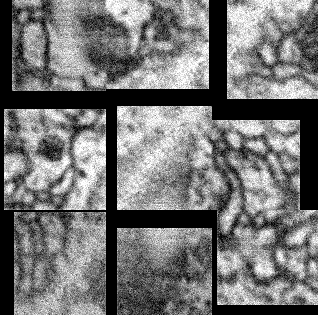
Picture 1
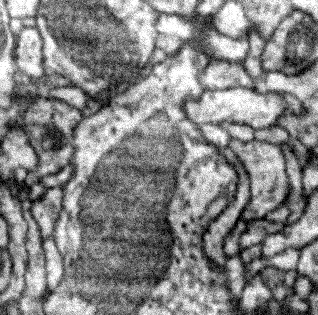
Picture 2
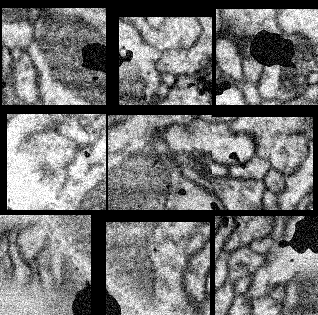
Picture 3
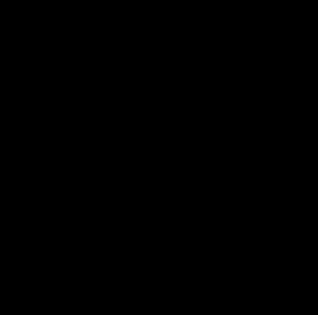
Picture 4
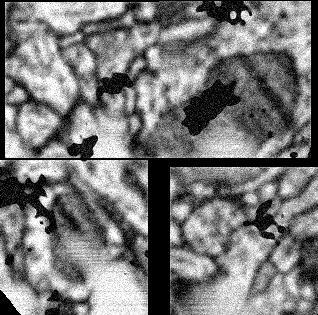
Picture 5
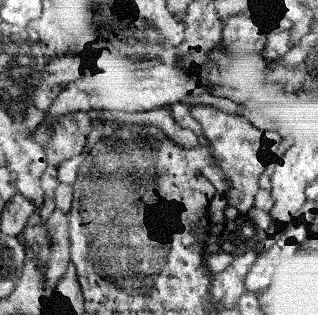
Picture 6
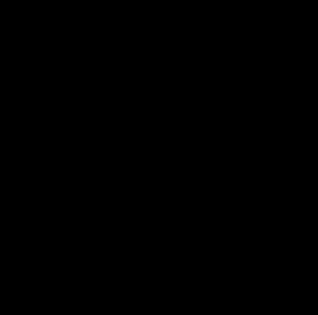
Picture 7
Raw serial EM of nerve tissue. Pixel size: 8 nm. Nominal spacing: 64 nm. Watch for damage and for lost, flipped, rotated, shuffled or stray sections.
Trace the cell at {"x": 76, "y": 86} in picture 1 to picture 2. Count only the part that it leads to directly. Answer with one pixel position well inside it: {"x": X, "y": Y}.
{"x": 76, "y": 97}

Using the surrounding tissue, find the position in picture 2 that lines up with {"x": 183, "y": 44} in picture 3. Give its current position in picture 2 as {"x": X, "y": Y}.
{"x": 182, "y": 4}

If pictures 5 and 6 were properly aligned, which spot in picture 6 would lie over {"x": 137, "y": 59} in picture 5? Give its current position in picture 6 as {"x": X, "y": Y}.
{"x": 233, "y": 166}

